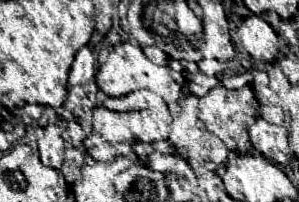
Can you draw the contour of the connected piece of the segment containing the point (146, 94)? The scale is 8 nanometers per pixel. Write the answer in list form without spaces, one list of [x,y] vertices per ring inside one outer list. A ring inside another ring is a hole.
[[[148,89],[132,91],[132,93],[116,97],[116,99],[106,99],[104,107],[110,109],[110,111],[140,111],[140,109],[150,109],[156,115],[160,115],[164,121],[170,121],[170,113],[168,113],[168,107],[166,107],[164,99],[158,97],[156,93],[148,91]]]

